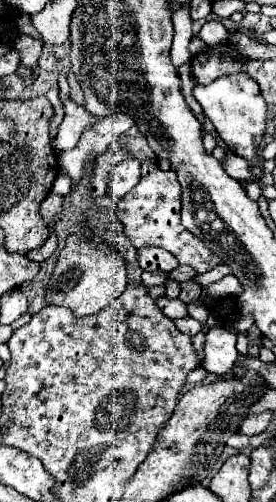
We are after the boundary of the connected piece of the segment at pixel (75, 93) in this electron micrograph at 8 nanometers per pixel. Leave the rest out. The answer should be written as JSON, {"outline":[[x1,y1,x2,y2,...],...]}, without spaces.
{"outline":[[72,71,68,73,68,83,70,83,70,99,72,99,76,105,84,105,84,95,82,95,82,89,80,89,78,79,74,77,74,73,72,73]]}

